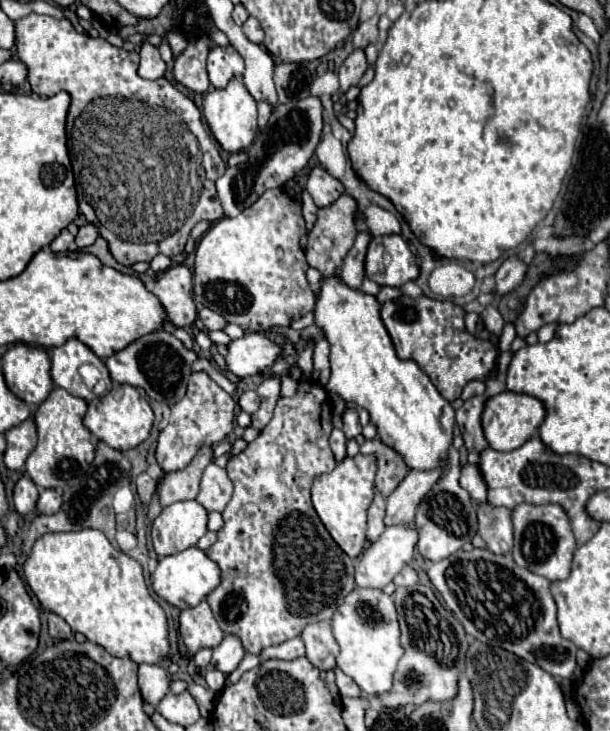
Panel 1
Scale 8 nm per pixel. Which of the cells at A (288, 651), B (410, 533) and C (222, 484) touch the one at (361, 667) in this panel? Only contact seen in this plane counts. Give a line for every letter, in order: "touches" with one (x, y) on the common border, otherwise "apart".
A: apart
B: touches (369, 587)
C: apart

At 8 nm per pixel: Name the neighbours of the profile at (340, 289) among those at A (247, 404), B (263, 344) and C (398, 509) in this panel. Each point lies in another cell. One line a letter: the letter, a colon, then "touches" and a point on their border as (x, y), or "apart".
A: apart
B: apart
C: touches (425, 469)

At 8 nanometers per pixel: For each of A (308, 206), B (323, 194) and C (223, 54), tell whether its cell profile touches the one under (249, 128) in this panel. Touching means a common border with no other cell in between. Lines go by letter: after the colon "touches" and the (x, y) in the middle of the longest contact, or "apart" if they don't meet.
A: apart
B: apart
C: touches (227, 82)

